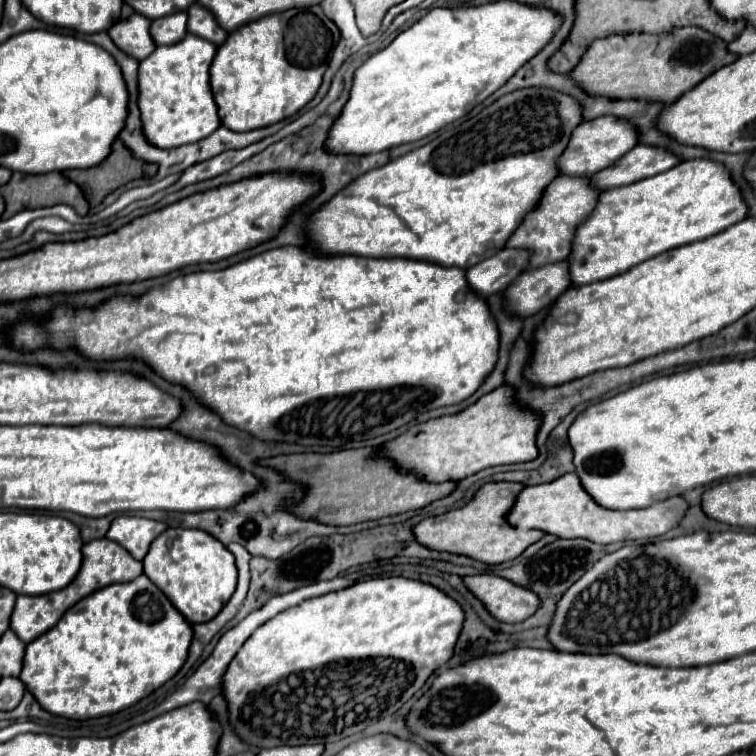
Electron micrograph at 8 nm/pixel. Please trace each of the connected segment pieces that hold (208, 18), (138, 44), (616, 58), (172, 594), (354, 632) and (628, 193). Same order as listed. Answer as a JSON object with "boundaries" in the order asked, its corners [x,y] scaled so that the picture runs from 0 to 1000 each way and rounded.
{"boundaries":[[[[263,3],[253,5],[250,13],[247,13],[247,19],[250,19],[247,40],[253,45],[263,45],[266,50],[274,50],[276,56],[284,56],[287,61],[298,56],[300,42],[287,32],[287,26],[282,24],[282,19],[274,11],[269,11]]],[[[176,19],[168,26],[160,26],[152,34],[147,34],[144,48],[165,71],[189,79],[194,77],[194,71],[200,71],[200,66],[205,66],[205,56],[197,45],[197,34],[200,34],[197,24],[187,19]]],[[[925,34],[893,37],[885,45],[872,48],[832,42],[787,53],[755,101],[771,119],[787,127],[893,135],[972,77],[975,71],[962,66],[962,56]]],[[[221,698],[210,706],[189,738],[189,757],[253,825],[284,817],[313,772],[311,735],[287,712],[279,712],[279,706],[253,698]]],[[[493,765],[483,770],[472,770],[462,778],[454,778],[448,783],[435,783],[430,788],[419,788],[411,794],[398,796],[396,802],[388,802],[385,807],[377,807],[374,812],[366,812],[356,823],[351,823],[340,836],[321,852],[321,857],[313,862],[313,868],[306,873],[300,892],[295,894],[295,915],[303,929],[306,939],[306,958],[316,976],[321,976],[332,987],[343,989],[364,989],[364,987],[398,987],[398,984],[435,984],[446,981],[451,976],[459,976],[464,971],[472,971],[485,963],[485,958],[496,950],[515,947],[525,942],[549,915],[560,910],[565,897],[583,881],[589,878],[602,860],[602,849],[607,847],[610,831],[615,823],[615,810],[612,804],[586,780],[567,770],[557,767],[544,767],[544,765]]],[[[935,209],[903,212],[877,230],[806,249],[795,254],[784,286],[761,310],[761,331],[753,341],[755,373],[771,378],[811,368],[874,333],[943,312],[988,283],[991,272],[967,235],[967,225]]]]}

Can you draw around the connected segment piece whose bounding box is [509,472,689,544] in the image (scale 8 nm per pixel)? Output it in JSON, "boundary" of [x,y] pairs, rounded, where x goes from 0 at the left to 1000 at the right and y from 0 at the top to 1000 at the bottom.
{"boundary":[[[755,624],[726,640],[697,643],[687,653],[673,680],[673,690],[681,698],[713,698],[739,712],[776,712],[782,717],[808,720],[819,714],[845,714],[845,712],[874,709],[890,701],[896,693],[901,693],[909,675],[911,675],[911,667],[903,656],[882,659],[877,664],[869,664],[866,669],[858,669],[856,675],[806,675],[792,669],[782,659],[782,653],[771,646],[766,630]]]}

